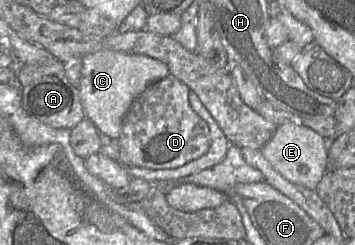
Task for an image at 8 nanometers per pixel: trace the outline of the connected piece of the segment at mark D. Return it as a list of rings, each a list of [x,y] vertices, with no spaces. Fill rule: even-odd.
[[[172,75],[151,84],[131,104],[118,138],[120,154],[118,162],[125,167],[148,169],[172,169],[203,156],[210,146],[210,131],[207,123],[196,114],[189,103],[190,89]]]

